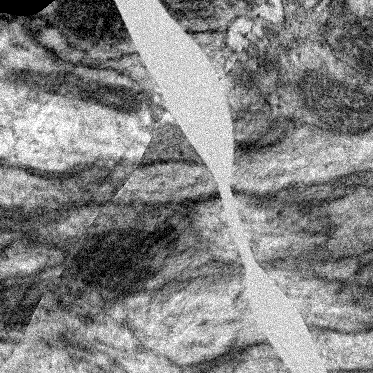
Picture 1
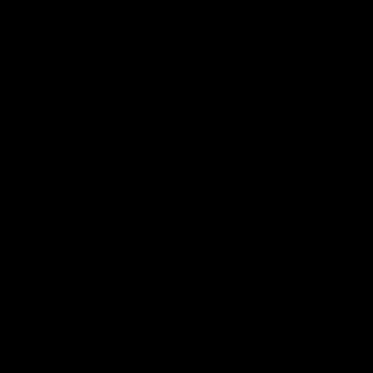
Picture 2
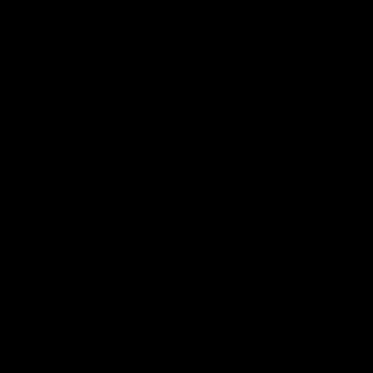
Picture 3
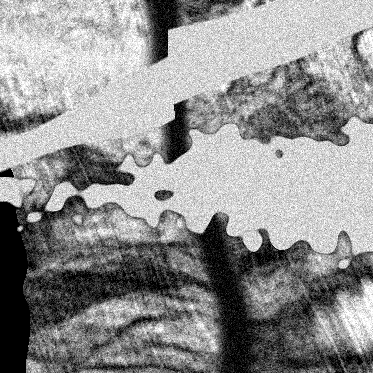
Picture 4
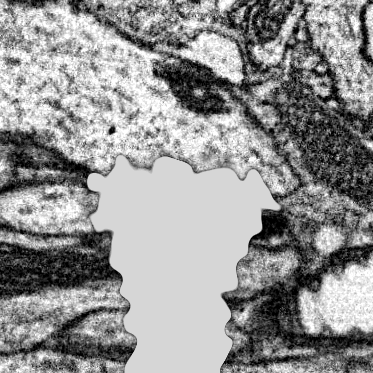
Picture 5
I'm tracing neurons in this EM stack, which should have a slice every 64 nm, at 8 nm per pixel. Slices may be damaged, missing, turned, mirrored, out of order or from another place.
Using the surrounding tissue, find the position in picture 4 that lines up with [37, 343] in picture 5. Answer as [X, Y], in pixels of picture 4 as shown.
[79, 364]

